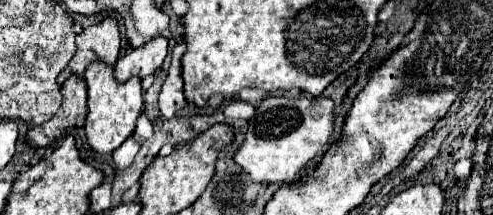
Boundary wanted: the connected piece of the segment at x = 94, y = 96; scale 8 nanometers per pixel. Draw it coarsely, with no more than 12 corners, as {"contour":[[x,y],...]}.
{"contour":[[109,65],[85,71],[87,143],[113,153],[135,131],[141,79]]}

